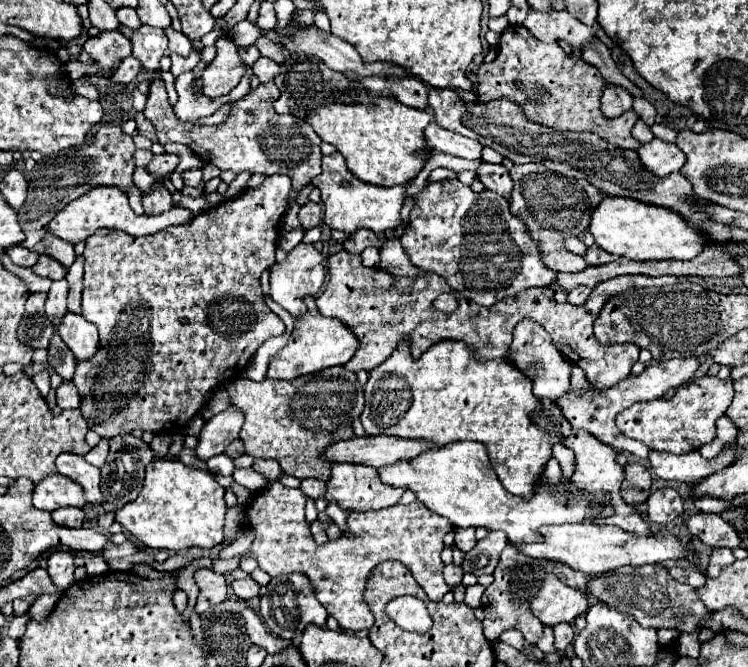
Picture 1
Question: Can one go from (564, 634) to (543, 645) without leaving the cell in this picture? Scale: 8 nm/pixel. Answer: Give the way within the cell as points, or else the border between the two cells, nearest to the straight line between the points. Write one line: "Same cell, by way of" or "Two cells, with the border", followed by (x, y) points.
Two cells, with the border (553, 626), (555, 637), (554, 645), (556, 646), (558, 653)

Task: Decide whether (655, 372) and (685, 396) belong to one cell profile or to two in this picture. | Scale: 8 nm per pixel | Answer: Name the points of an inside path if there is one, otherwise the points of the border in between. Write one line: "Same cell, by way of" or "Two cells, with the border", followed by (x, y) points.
Two cells, with the border (676, 390), (686, 385), (686, 383), (690, 383), (692, 379), (697, 378)

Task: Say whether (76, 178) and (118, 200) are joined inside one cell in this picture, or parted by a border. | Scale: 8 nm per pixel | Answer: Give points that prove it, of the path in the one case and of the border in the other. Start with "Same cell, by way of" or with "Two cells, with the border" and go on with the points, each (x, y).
Two cells, with the border (49, 232), (48, 225), (50, 221), (70, 201), (77, 199), (80, 195), (85, 195), (92, 187), (116, 186), (122, 188), (128, 194)

